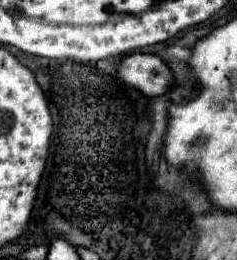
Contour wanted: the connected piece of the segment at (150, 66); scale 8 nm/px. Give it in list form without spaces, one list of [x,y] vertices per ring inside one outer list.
[[[128,54],[116,66],[116,76],[144,96],[160,96],[172,84],[168,66],[154,54]]]

